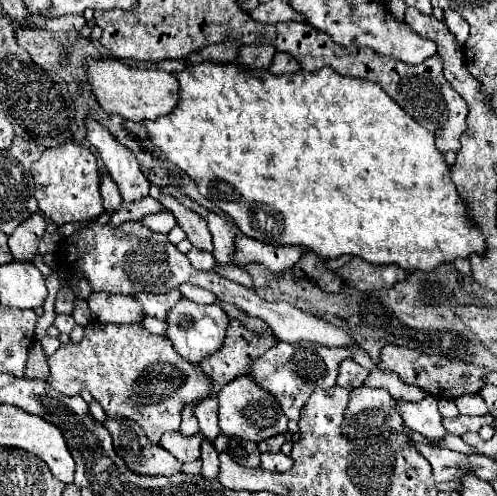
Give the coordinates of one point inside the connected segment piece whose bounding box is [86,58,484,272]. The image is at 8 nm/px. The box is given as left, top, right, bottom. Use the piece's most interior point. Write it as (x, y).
(315, 159)

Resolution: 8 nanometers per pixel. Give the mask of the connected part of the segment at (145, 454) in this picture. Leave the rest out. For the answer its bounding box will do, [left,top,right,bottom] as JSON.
[104,418,180,476]

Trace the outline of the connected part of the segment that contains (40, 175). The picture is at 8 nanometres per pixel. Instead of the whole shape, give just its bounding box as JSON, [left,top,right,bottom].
[32,142,104,226]

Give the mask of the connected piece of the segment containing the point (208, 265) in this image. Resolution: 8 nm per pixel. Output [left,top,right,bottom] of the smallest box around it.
[186,248,214,270]

